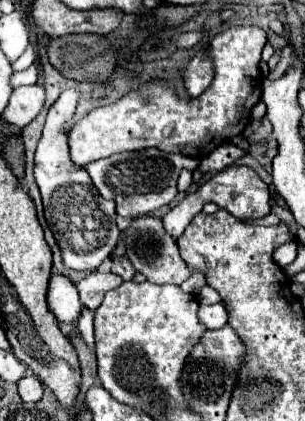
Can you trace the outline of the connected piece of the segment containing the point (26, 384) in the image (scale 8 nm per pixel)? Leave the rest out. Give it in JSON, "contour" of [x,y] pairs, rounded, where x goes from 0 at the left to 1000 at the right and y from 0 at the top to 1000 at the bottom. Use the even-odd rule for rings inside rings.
{"contour":[[[89,891],[56,914],[62,914],[62,938],[75,957],[121,957],[141,943],[141,914],[128,910],[128,900],[115,900],[115,891]]]}

